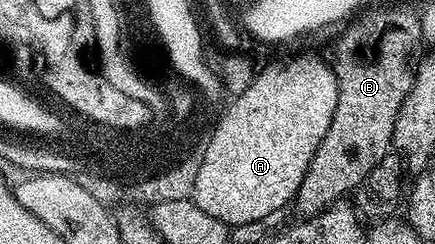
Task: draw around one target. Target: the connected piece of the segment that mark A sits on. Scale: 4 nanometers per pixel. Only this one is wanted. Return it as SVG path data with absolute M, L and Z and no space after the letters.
M297 57L273 61L268 68L257 70L256 79L241 95L229 102L231 112L224 120L216 139L208 147L208 160L202 161L200 176L194 181L190 196L198 209L206 209L210 217L229 225L246 221L268 221L275 211L291 204L296 190L306 177L306 169L330 129L334 109L338 105L336 72L320 59Z

